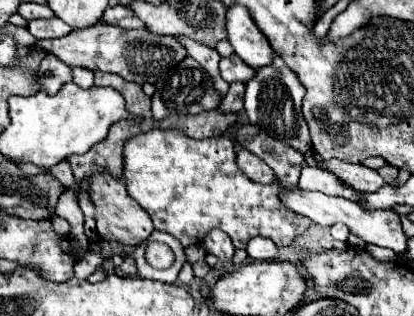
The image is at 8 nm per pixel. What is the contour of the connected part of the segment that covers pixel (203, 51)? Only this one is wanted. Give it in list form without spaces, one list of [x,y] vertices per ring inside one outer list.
[[[177,37],[177,39],[179,39],[181,45],[187,49],[187,53],[189,53],[197,63],[201,63],[201,67],[203,67],[205,71],[209,71],[209,75],[211,75],[211,79],[213,79],[213,83],[215,83],[215,89],[217,89],[217,91],[221,93],[221,97],[223,97],[223,95],[227,93],[227,89],[229,89],[229,83],[223,81],[221,75],[219,75],[221,55],[219,55],[215,49],[209,49],[209,47],[201,45],[201,43],[197,43],[197,41],[189,39],[189,37]]]

